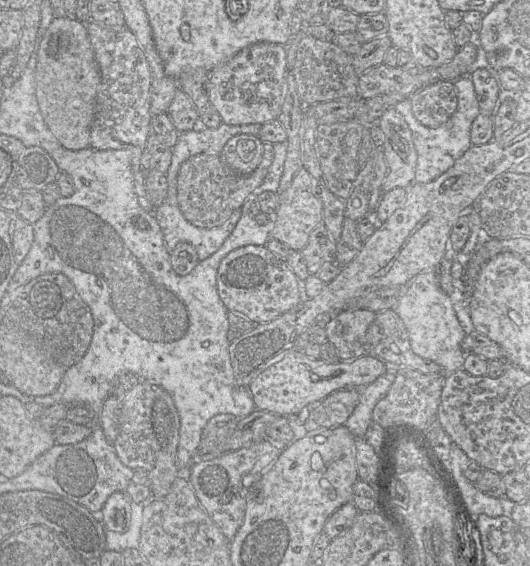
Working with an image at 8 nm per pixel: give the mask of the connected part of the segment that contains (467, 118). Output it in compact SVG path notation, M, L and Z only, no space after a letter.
M465 75L454 81L457 91L457 108L450 119L440 127L430 128L421 124L413 114L409 98L405 98L394 105L394 108L405 119L417 153L415 182L428 183L451 168L473 145L471 142L471 125L480 114L474 84L470 76Z

